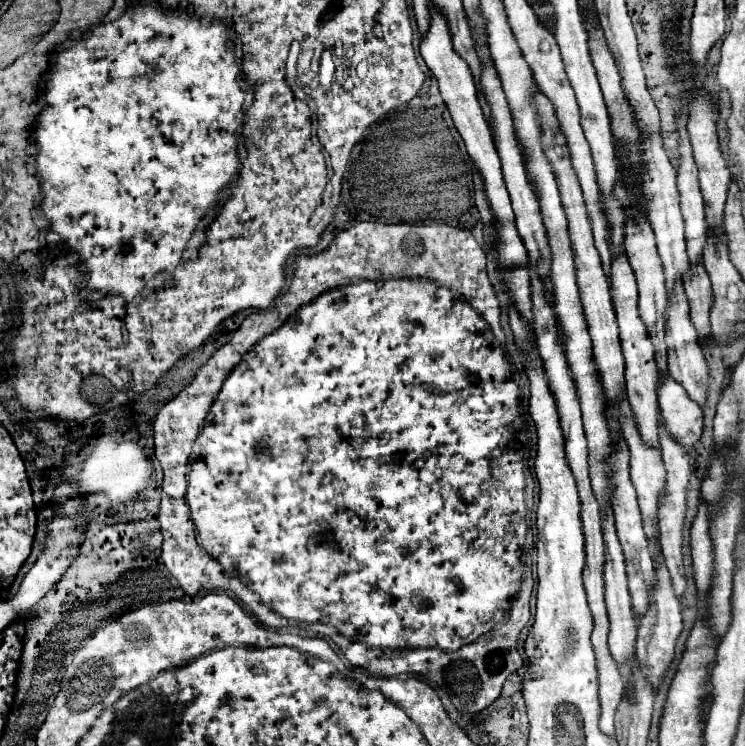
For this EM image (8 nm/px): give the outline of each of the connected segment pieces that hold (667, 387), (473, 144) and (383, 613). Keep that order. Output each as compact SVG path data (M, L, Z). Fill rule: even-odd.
M660 375L658 405L662 409L664 425L672 437L682 441L682 445L688 449L696 445L702 435L702 409L670 375Z
M432 7L430 31L424 35L424 39L420 43L420 53L422 53L428 69L432 71L432 75L438 79L438 87L440 87L442 99L444 99L444 103L446 103L452 119L454 119L454 125L456 125L458 133L464 139L464 145L468 149L468 155L470 155L472 163L478 167L480 175L484 177L484 189L486 189L486 195L490 199L490 207L494 211L496 227L498 227L498 245L496 245L498 267L500 269L524 267L524 265L528 265L528 255L526 255L524 243L522 243L522 239L520 239L520 235L516 233L516 227L514 227L514 213L512 213L510 197L508 197L508 191L504 189L504 177L500 173L500 157L496 153L490 127L488 127L488 123L486 123L486 119L482 115L480 103L478 103L474 77L472 77L470 67L466 65L466 61L452 49L452 39L450 39L448 23L444 21L442 13L438 13L434 7Z
M356 223L350 229L340 231L324 251L314 253L314 255L298 255L296 265L294 265L294 277L286 293L278 297L276 303L268 311L248 315L238 327L238 331L234 333L232 341L220 347L208 359L208 363L198 369L194 381L188 387L184 387L170 403L166 403L156 417L154 455L164 469L162 503L160 503L158 521L162 525L162 535L164 535L162 561L166 569L178 579L178 583L188 595L196 595L202 589L224 591L224 577L228 573L222 571L224 567L218 561L222 561L222 555L228 555L240 581L248 585L254 593L258 593L270 609L276 609L276 613L280 613L286 619L314 623L314 625L302 625L302 627L310 631L312 635L330 637L342 649L342 653L352 665L360 665L374 675L400 675L404 671L418 673L422 677L432 679L442 689L448 689L448 695L458 711L478 713L486 709L502 693L502 685L506 677L524 665L518 653L518 637L530 619L528 601L530 601L530 591L534 587L534 581L528 575L520 591L522 569L524 569L520 557L525 554L522 550L522 543L528 531L527 508L524 503L524 450L518 443L518 431L522 429L520 389L516 387L516 383L510 383L512 371L504 357L504 351L500 349L500 341L496 341L494 335L504 335L500 327L500 303L486 275L486 253L480 249L480 245L476 243L476 239L472 237L468 229L460 229L460 227L452 227L444 223L438 223L438 225ZM186 473L188 473L188 484L186 501L184 501ZM332 625L346 637L354 637L362 633L362 639L366 639L368 647L384 647L384 649L368 649L360 643L354 643L342 637Z

